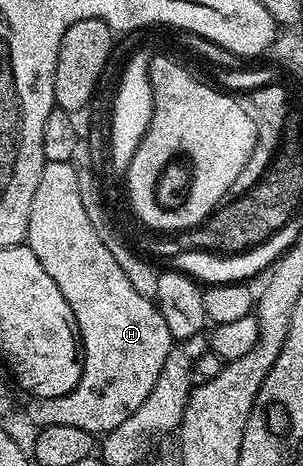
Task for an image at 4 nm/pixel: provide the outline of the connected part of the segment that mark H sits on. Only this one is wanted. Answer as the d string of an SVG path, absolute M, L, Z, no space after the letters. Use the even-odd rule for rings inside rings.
M44 162L41 181L37 181L37 193L33 193L33 205L29 209L25 243L33 249L37 261L41 262L45 273L53 278L57 289L61 289L62 296L73 309L83 352L83 373L78 385L61 397L32 398L27 407L27 419L35 429L49 425L74 425L76 429L85 429L93 436L102 437L141 409L145 397L149 397L149 389L153 389L153 385L157 385L157 377L161 377L161 365L165 365L165 357L169 357L173 340L169 325L165 325L165 317L161 317L154 299L141 297L141 293L129 285L125 269L113 261L113 253L109 253L101 237L97 237L97 229L93 229L89 221L88 204L83 203L82 186L79 167L74 162Z

